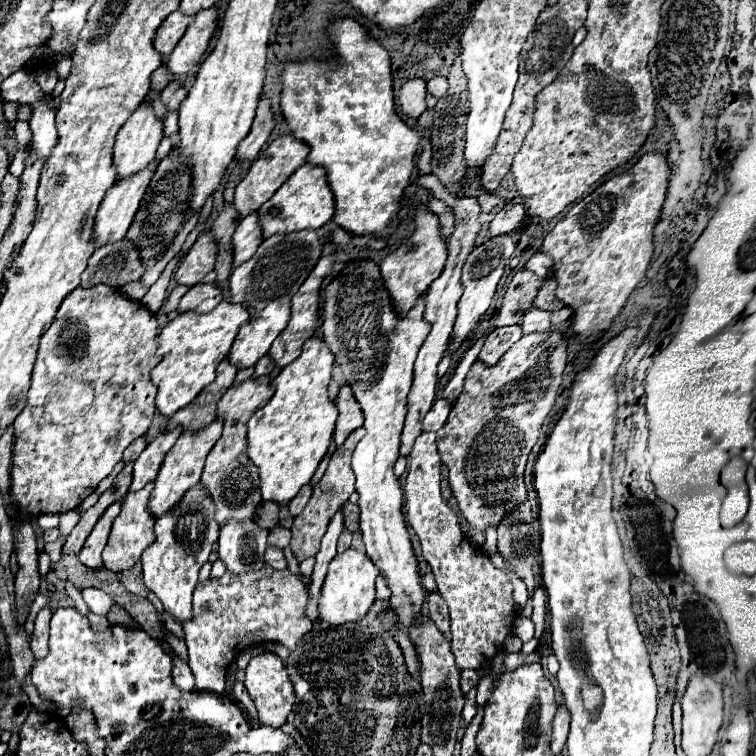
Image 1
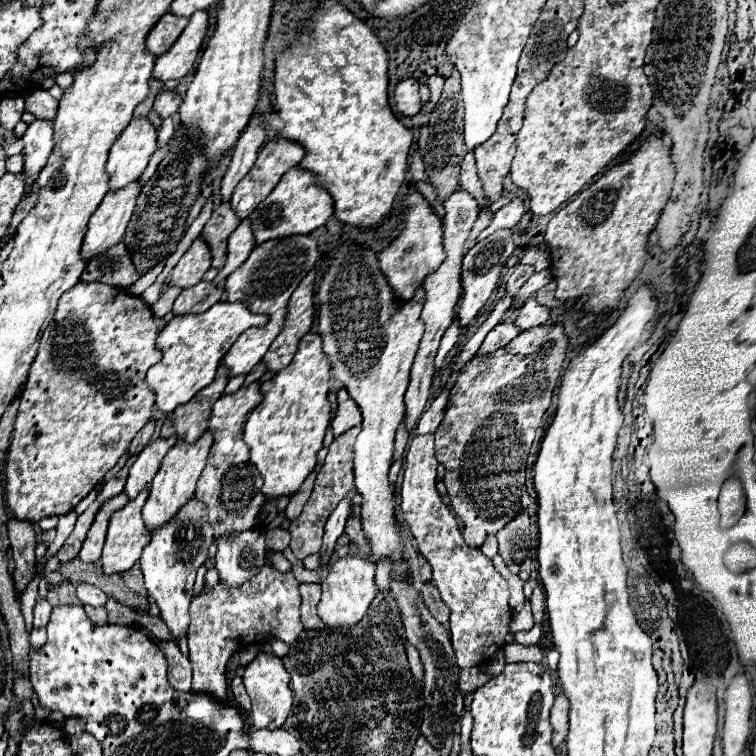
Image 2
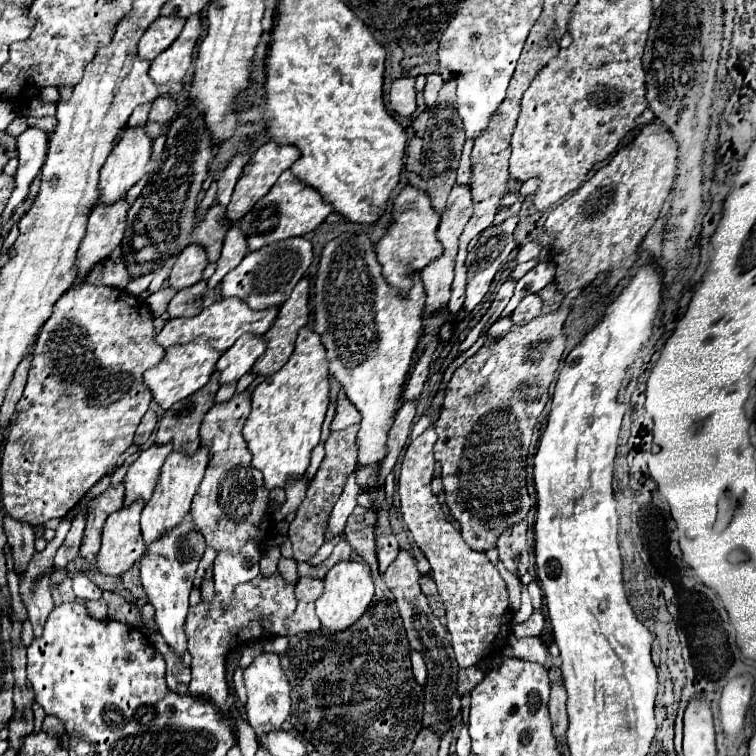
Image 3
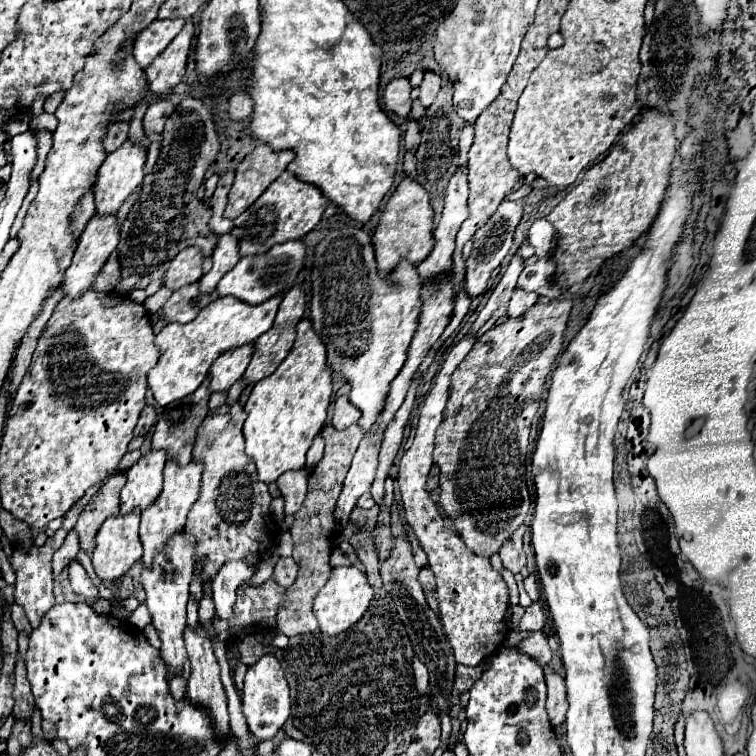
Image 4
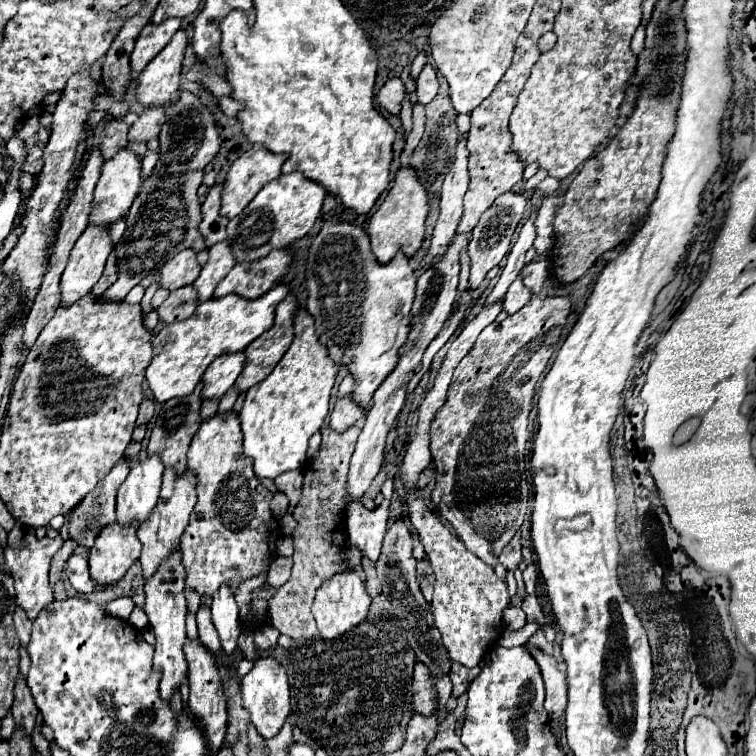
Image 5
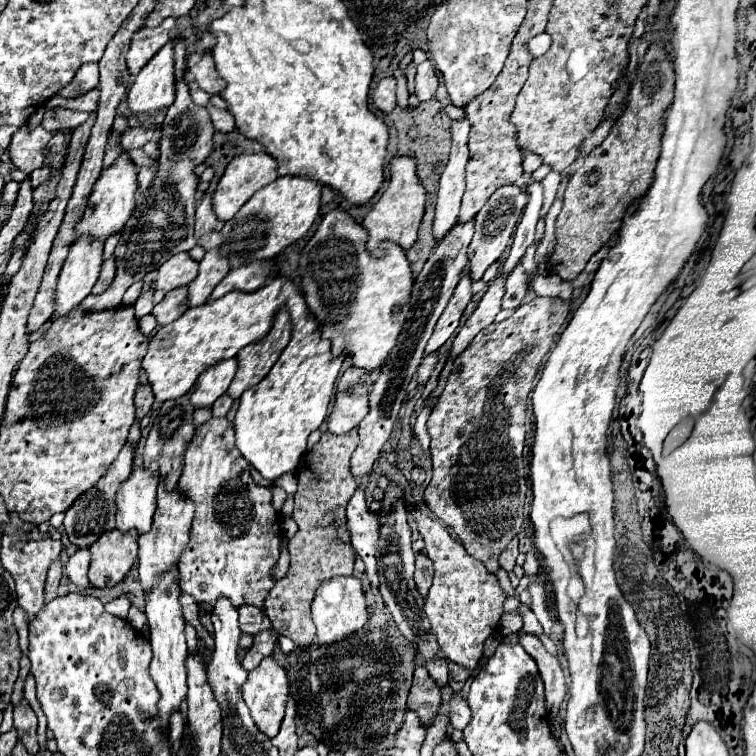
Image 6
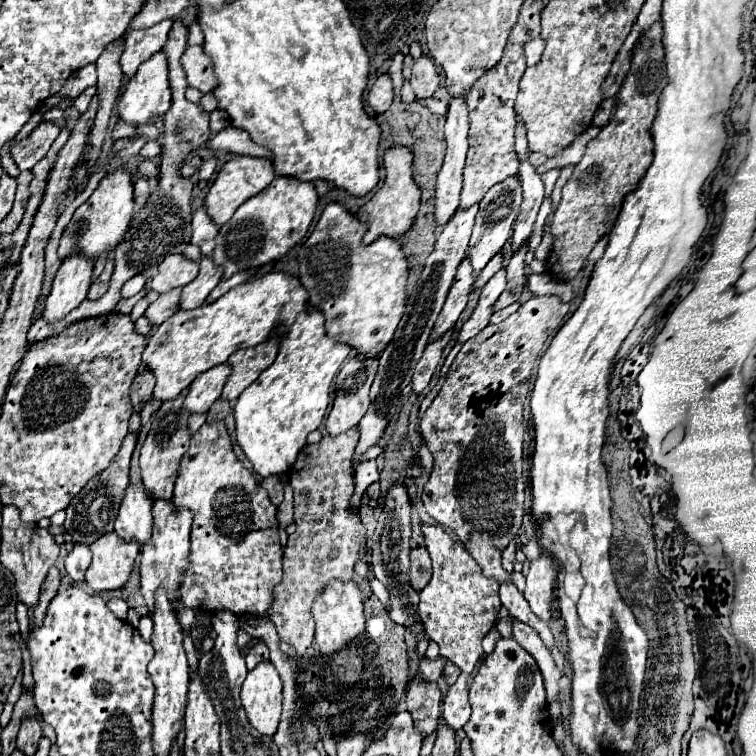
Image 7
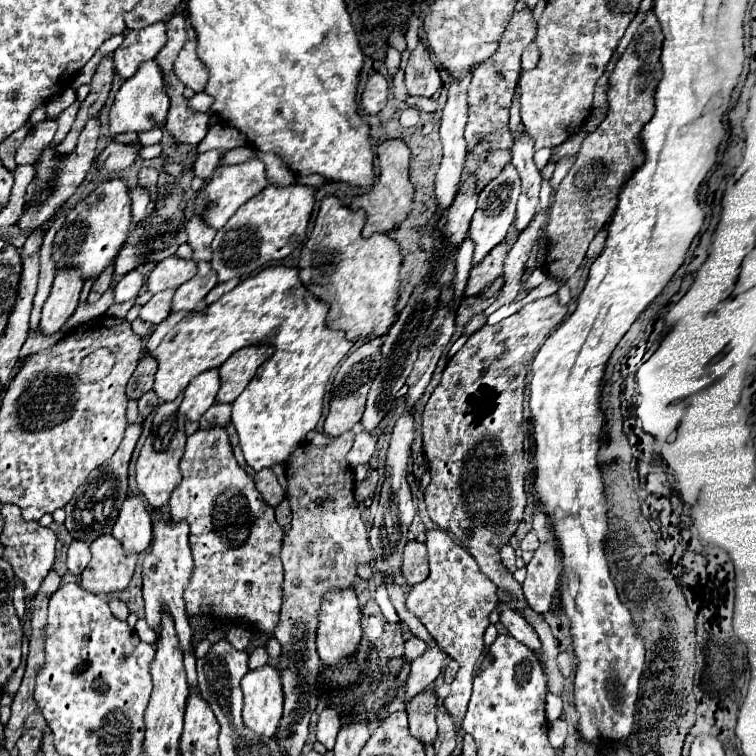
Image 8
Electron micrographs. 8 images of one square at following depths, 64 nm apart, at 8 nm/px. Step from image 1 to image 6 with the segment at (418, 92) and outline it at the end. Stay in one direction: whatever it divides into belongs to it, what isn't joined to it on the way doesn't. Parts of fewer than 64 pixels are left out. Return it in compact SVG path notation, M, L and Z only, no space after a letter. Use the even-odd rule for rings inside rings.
M392 76L382 78L378 82L378 86L376 86L374 94L372 94L372 104L384 114L388 114L388 112L392 112L396 108L396 80Z

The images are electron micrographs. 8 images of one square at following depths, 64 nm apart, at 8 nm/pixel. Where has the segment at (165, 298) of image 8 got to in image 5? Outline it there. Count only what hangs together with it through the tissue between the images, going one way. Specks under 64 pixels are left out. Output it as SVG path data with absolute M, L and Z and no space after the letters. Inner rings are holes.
M182 286L178 290L172 290L170 296L156 308L160 322L170 324L176 320L186 320L192 316L194 308L198 306L198 296L192 286Z

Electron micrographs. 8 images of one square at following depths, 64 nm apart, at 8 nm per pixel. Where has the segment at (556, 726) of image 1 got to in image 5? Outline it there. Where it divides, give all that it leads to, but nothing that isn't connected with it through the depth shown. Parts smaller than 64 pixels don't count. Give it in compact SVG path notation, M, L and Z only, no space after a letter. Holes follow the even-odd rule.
M526 646L526 648L542 670L542 678L546 684L544 708L552 718L560 718L566 708L566 674L562 670L558 670L554 656L548 656L546 652L542 652L540 648L534 648L534 646Z

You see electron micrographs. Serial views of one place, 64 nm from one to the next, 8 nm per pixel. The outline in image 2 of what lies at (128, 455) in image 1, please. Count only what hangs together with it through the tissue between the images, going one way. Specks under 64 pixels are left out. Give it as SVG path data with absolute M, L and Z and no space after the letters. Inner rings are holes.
M150 418L150 422L148 422L148 426L144 426L136 436L134 436L134 440L132 440L132 444L130 444L130 448L128 448L128 452L130 454L138 454L148 442L150 442L150 436L152 436L152 432L154 432L154 420Z

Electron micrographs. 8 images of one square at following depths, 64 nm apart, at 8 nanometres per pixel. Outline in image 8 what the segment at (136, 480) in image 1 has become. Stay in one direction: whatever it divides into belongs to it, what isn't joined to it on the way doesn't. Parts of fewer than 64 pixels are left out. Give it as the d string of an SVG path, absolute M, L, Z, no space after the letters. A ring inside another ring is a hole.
M134 496L126 498L112 528L112 536L122 544L126 554L144 554L148 550L152 542L152 522L142 500Z

